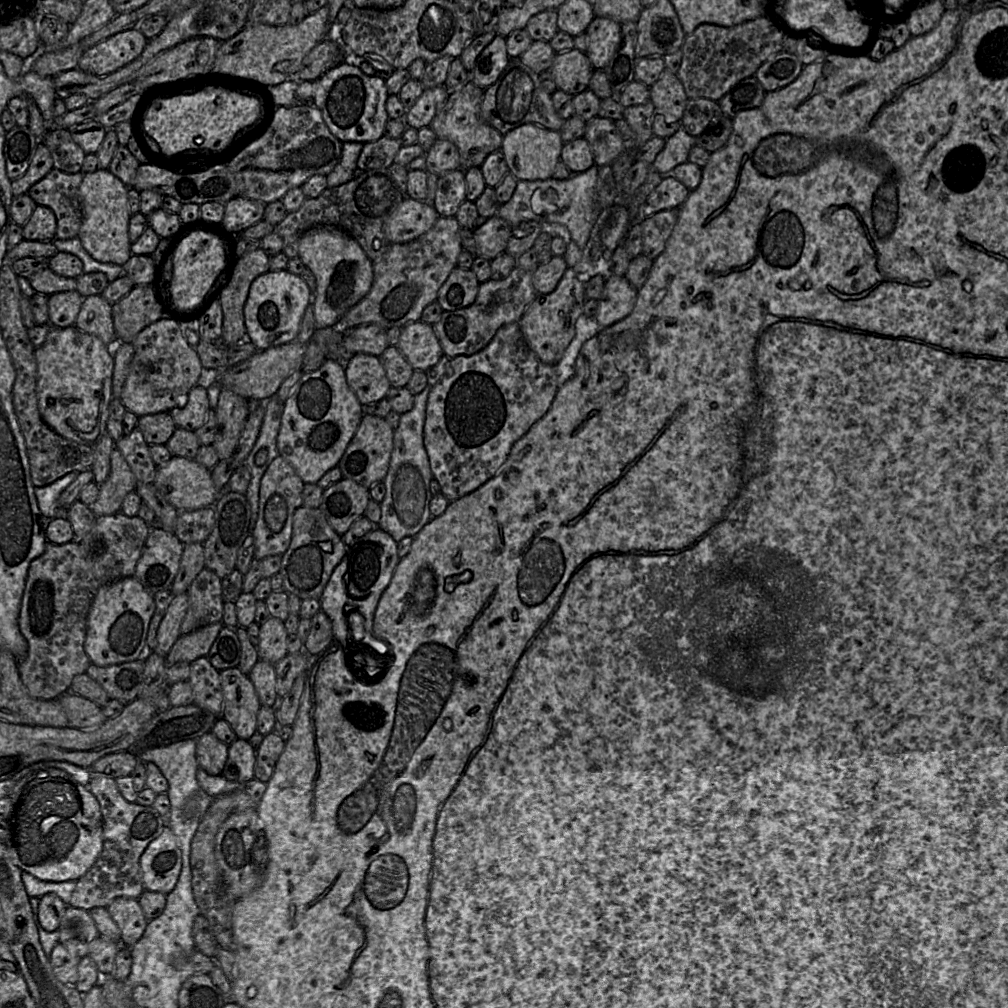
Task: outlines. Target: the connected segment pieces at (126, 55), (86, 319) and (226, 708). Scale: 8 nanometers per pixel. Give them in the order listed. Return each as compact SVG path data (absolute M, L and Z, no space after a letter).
M137 29L117 33L84 51L77 68L95 76L105 76L135 60L148 39Z
M101 294L83 298L75 321L80 330L98 337L109 347L115 347L117 338L112 318L112 305Z
M237 667L219 671L223 693L222 718L237 738L248 740L256 732L261 703L248 676Z

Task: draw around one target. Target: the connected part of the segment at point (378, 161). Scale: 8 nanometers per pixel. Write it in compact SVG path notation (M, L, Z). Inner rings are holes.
M385 136L374 142L363 143L357 160L358 171L388 168L401 147L401 138L389 139Z

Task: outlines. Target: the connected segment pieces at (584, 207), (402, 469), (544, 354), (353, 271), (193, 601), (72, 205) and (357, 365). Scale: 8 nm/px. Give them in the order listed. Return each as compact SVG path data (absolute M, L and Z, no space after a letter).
M594 164L586 171L573 174L565 180L554 178L535 181L518 180L512 197L508 202L499 205L496 215L504 219L512 228L531 220L539 223L562 224L568 228L572 241L583 249L600 215L596 201L598 169L599 167Z
M427 385L425 389L414 396L413 408L400 415L398 427L394 430L393 450L391 453L388 472L383 480L385 485L385 495L379 503L381 516L376 525L387 532L396 542L404 537L414 537L431 519L429 504L432 499L430 481L433 478L427 452L423 443L423 430L426 418L426 405L431 387Z
M567 268L557 287L548 294L537 294L519 320L528 347L545 364L556 365L575 335L575 324L583 313L585 281L573 268Z
M333 225L315 226L300 238L298 258L316 279L316 292L312 298L315 328L340 327L346 312L369 292L373 282L373 261L360 245L346 232Z
M204 568L192 581L187 594L188 608L181 624L181 635L222 621L222 579L213 571Z
M53 168L27 192L37 205L46 206L54 212L57 239L69 240L78 236L82 225L79 187L83 175L81 171L68 174Z
M359 353L344 364L347 384L362 406L386 398L391 385L379 357Z

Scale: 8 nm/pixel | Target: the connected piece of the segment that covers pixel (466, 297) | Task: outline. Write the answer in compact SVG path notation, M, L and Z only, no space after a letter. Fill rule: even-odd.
M456 266L438 290L437 302L444 311L470 306L476 299L480 282L469 269Z

